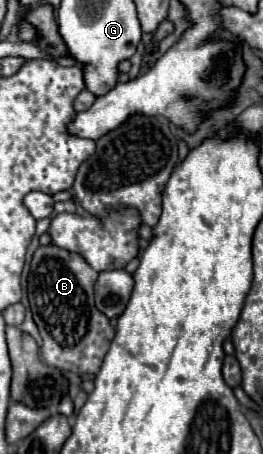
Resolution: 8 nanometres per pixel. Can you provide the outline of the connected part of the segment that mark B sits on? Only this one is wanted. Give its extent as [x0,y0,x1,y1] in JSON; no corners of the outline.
[28,246,114,374]

